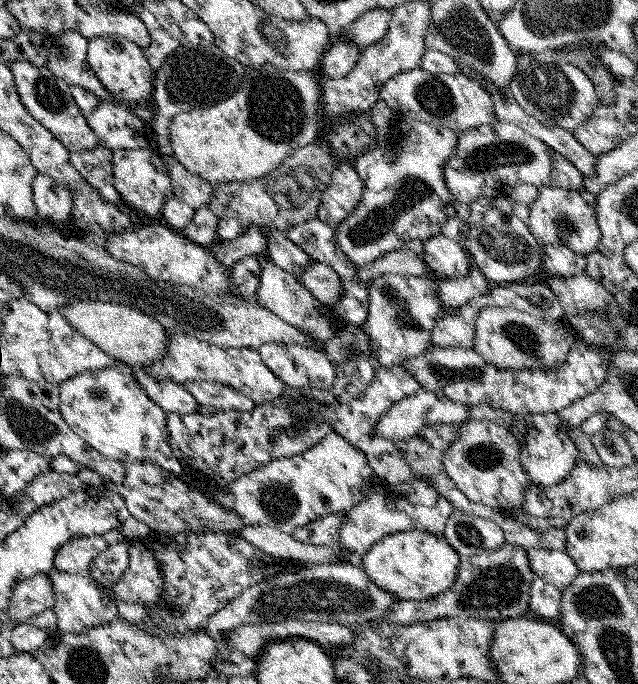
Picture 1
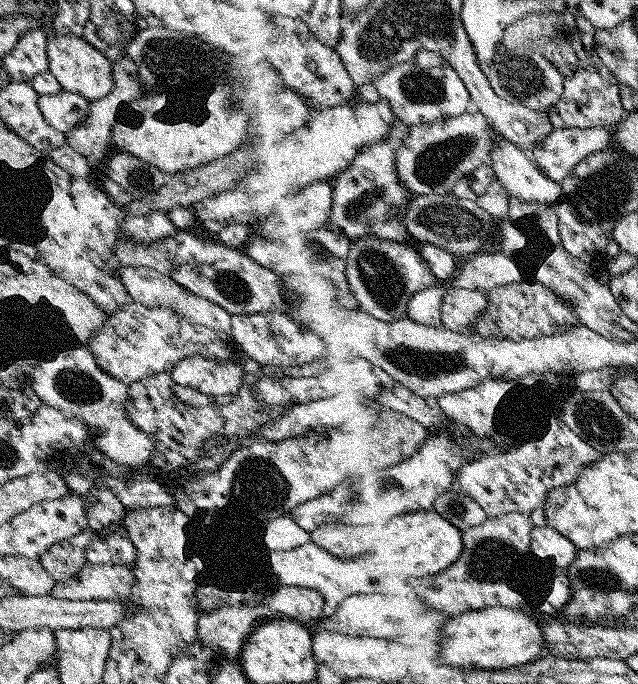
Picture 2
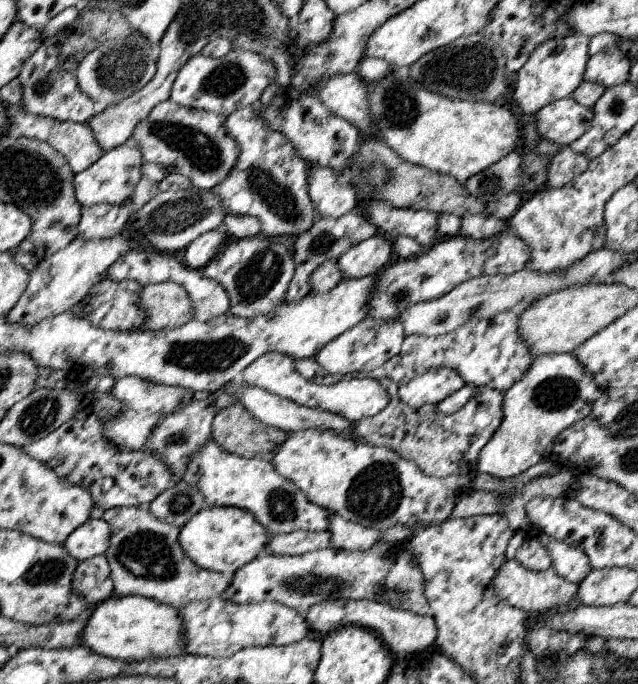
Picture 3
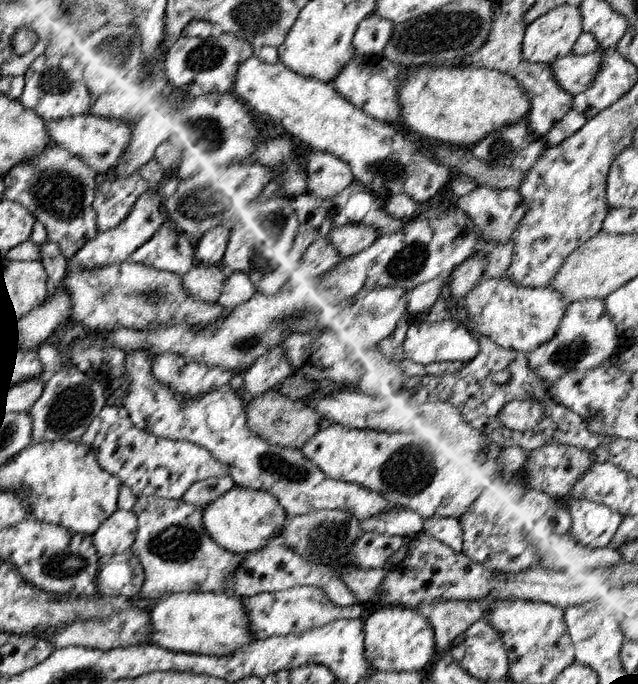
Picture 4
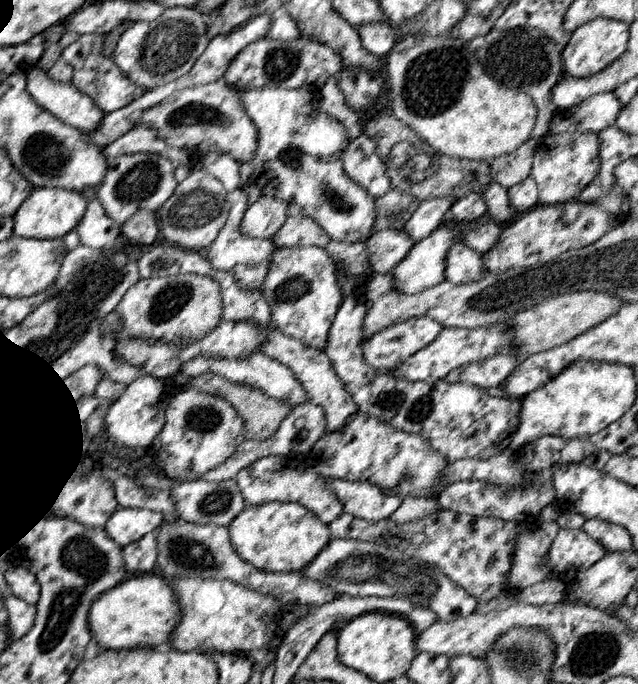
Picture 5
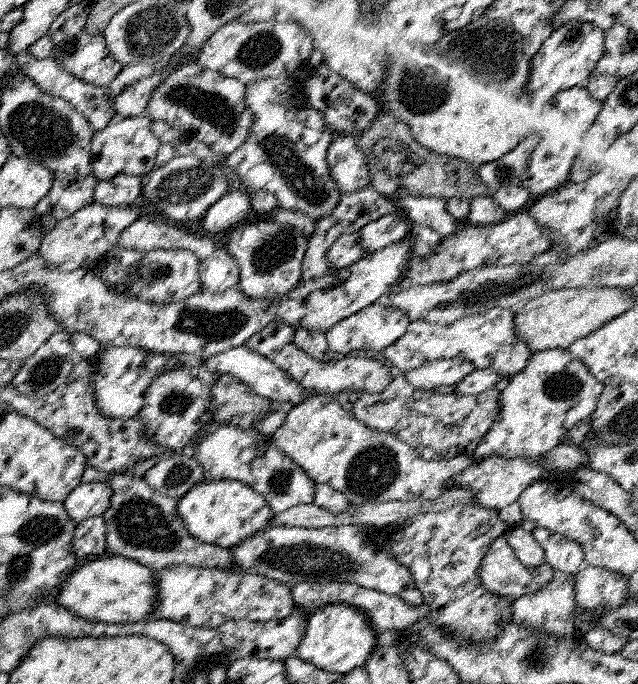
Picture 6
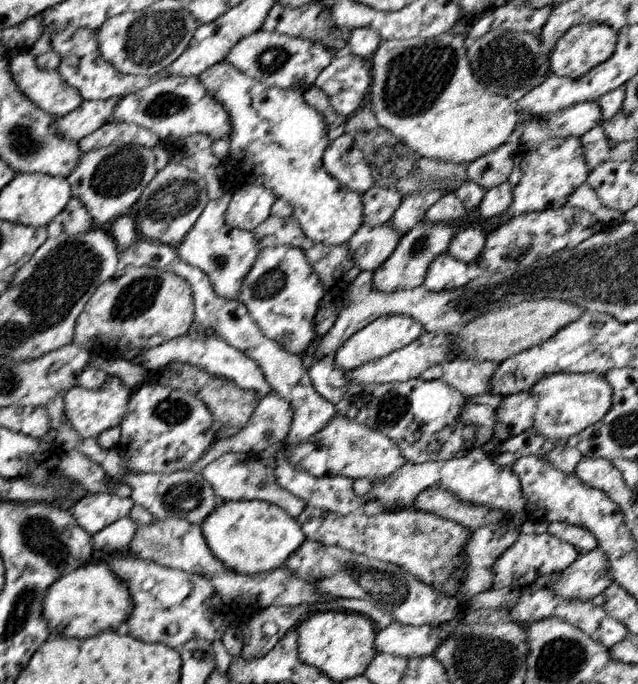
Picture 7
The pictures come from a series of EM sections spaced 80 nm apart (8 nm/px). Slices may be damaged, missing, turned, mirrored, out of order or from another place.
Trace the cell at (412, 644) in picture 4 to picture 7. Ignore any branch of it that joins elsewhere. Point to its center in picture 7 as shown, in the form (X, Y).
(342, 645)

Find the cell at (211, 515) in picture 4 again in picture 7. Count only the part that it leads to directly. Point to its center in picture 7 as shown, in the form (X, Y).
(255, 537)

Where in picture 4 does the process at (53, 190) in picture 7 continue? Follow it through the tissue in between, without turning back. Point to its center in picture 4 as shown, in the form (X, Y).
(7, 225)

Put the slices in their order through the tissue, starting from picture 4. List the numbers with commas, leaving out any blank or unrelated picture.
4, 2, 3, 6, 1, 5, 7

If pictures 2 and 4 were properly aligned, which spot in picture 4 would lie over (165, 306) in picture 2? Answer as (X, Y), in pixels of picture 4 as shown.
(478, 276)

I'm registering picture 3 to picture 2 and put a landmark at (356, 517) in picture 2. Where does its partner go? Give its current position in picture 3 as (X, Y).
(281, 525)

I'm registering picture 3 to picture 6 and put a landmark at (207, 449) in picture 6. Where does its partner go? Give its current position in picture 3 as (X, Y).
(207, 480)

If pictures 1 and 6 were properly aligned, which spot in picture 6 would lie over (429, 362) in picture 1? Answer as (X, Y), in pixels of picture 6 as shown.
(237, 313)

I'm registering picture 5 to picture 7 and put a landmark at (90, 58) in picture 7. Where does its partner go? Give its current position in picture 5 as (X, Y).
(105, 69)

